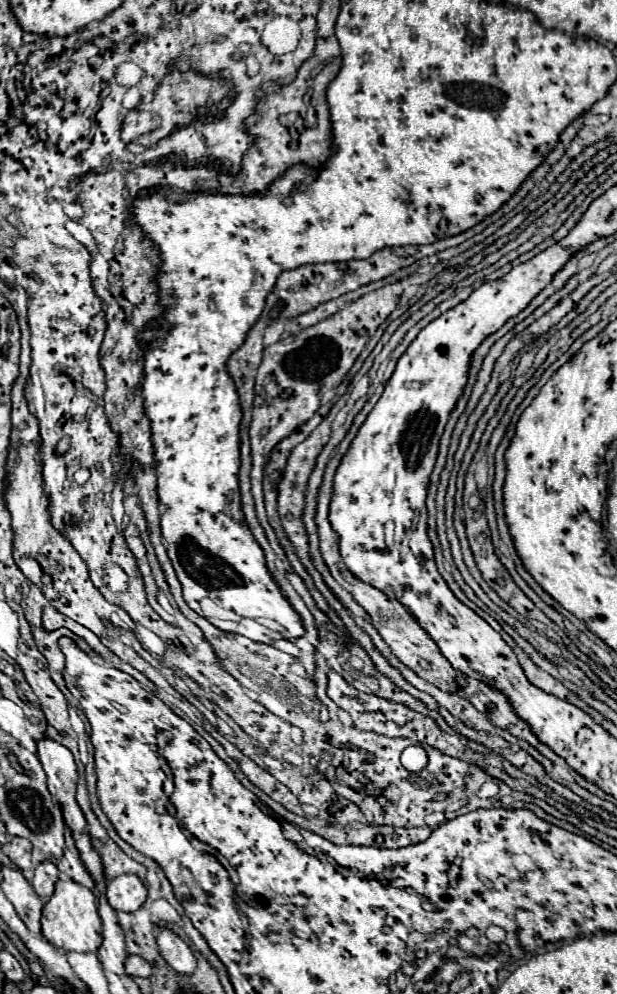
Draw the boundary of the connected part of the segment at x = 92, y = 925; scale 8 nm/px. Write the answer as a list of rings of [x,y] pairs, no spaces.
[[[59,879],[55,883],[55,893],[49,899],[49,903],[43,907],[43,917],[45,917],[41,919],[43,935],[55,947],[61,947],[67,951],[81,951],[81,953],[93,951],[95,953],[103,943],[103,935],[101,935],[103,925],[97,913],[97,897],[87,887],[71,879],[65,879],[65,881]]]

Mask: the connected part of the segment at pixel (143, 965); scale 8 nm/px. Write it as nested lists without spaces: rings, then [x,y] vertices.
[[[129,955],[127,961],[125,961],[125,971],[133,977],[149,977],[151,975],[151,965],[139,955]]]

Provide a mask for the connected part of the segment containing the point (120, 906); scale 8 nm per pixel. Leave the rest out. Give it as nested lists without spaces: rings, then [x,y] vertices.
[[[119,875],[107,883],[107,901],[115,911],[133,913],[147,899],[147,887],[137,875]]]

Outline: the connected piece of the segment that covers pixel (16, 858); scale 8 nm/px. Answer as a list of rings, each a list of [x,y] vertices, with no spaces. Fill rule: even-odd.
[[[13,837],[11,843],[5,847],[7,857],[17,865],[17,869],[21,871],[29,871],[33,869],[33,861],[31,861],[31,843],[23,837]]]

